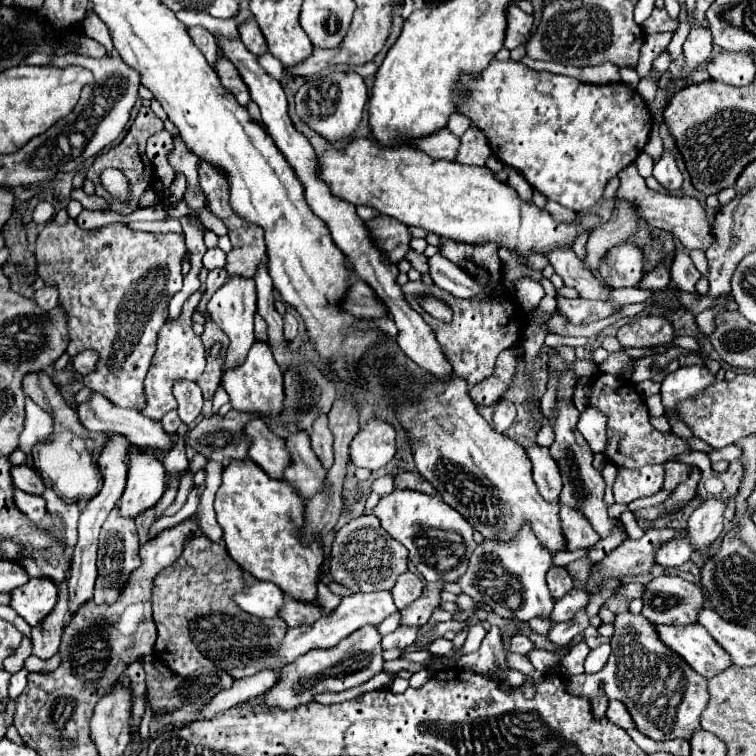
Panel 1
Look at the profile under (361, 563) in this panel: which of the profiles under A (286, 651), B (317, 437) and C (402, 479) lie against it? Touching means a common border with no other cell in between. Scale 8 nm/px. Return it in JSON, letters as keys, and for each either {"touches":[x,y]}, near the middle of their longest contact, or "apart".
{"A":{"touches":[371,591]},"B":"apart","C":"apart"}

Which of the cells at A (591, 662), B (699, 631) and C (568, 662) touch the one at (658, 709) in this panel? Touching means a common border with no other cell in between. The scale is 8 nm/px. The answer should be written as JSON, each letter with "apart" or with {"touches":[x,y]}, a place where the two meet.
{"A":{"touches":[605,664]},"B":{"touches":[663,642]},"C":{"touches":[574,676]}}

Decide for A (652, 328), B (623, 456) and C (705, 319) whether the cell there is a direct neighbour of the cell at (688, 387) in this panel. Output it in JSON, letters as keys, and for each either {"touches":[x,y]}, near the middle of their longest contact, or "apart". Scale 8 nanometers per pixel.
{"A":"apart","B":{"touches":[677,436]},"C":"apart"}

